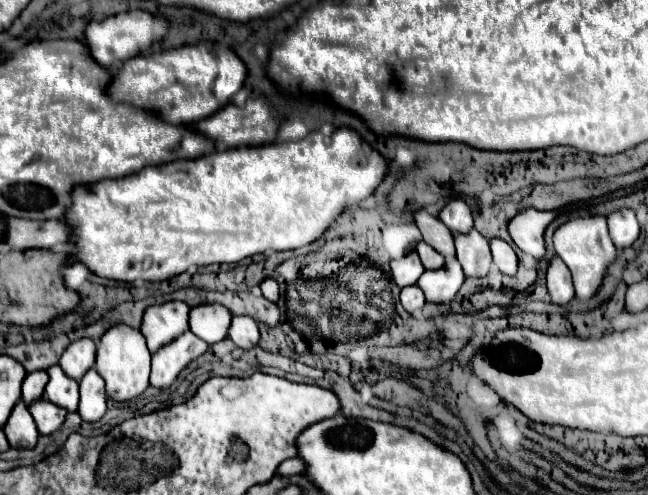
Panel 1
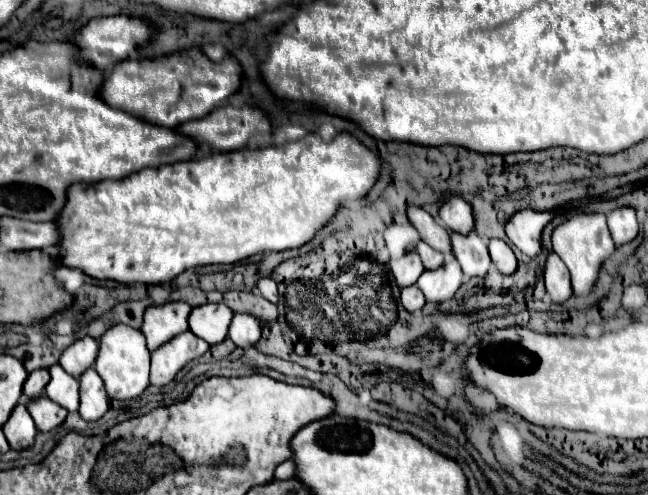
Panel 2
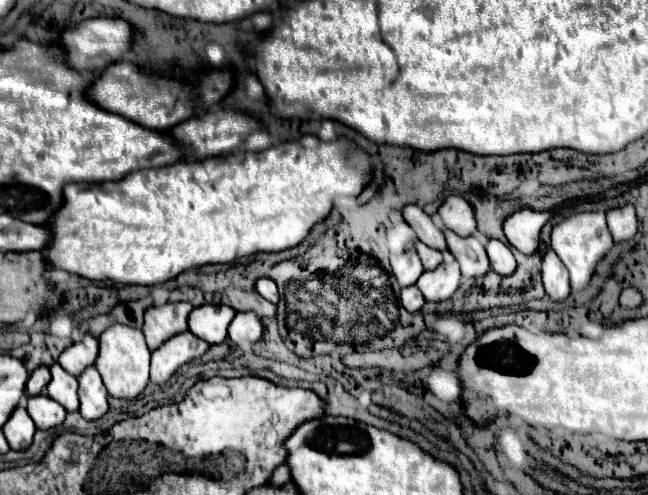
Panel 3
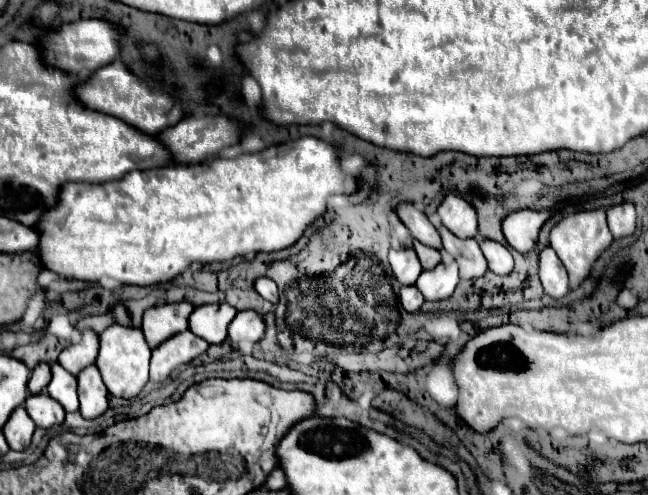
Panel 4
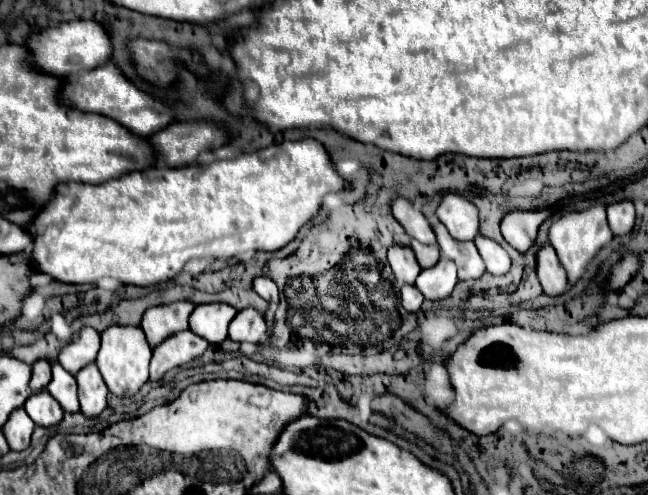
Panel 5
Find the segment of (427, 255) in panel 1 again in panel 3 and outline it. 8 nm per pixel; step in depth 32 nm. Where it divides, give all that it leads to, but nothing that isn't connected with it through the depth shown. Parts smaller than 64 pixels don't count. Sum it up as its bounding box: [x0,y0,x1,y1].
[416,242,442,270]

